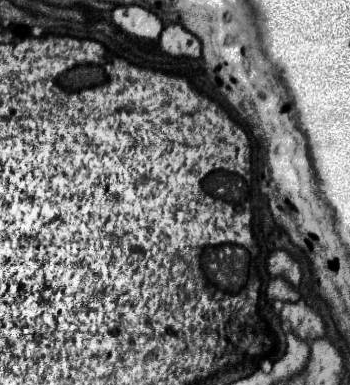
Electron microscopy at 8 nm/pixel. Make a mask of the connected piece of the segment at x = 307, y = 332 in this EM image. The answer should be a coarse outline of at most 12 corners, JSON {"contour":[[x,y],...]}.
{"contour":[[303,301],[279,309],[279,321],[301,341],[325,335],[325,323]]}

